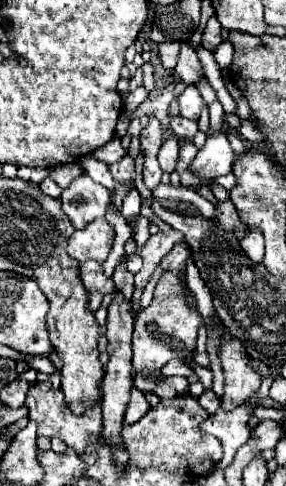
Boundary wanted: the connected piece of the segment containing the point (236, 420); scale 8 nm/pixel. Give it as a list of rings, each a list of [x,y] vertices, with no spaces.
[[[250,399],[245,406],[236,407],[234,411],[218,409],[218,413],[210,415],[200,427],[204,433],[214,435],[222,443],[224,453],[228,453],[222,459],[222,467],[226,467],[226,463],[230,463],[230,459],[234,457],[236,449],[240,449],[248,441],[252,433],[252,429],[248,427],[248,421],[257,407],[256,403],[257,399]]]

